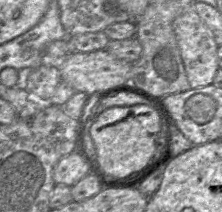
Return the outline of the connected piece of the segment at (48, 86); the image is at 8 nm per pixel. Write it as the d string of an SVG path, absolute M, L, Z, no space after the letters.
M40 65L32 70L20 70L16 87L34 93L43 100L49 100L61 81L59 68Z

